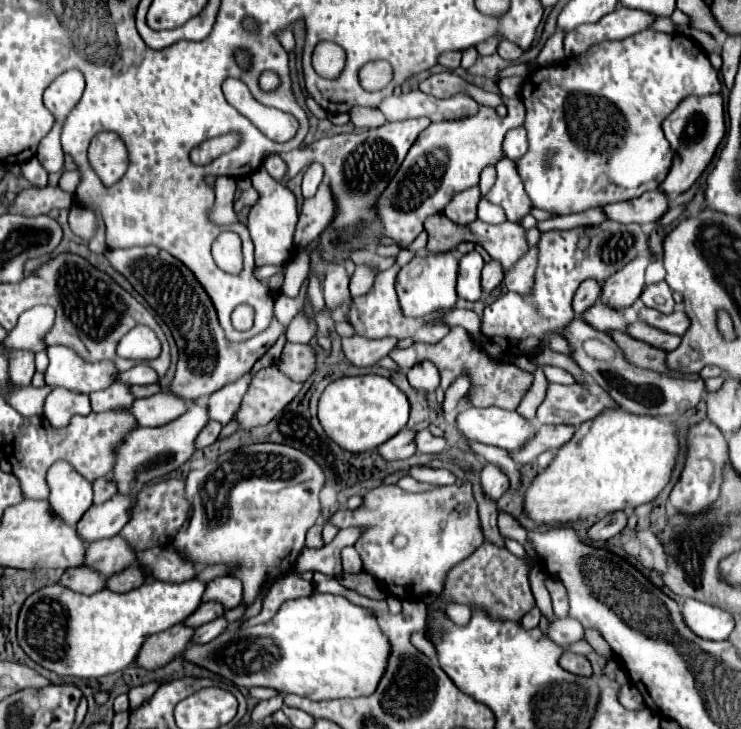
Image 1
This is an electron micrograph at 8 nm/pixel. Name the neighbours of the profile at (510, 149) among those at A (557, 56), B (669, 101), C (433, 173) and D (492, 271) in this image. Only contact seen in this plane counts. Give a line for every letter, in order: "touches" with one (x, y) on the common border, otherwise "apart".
A: apart
B: touches (527, 143)
C: touches (505, 134)
D: apart

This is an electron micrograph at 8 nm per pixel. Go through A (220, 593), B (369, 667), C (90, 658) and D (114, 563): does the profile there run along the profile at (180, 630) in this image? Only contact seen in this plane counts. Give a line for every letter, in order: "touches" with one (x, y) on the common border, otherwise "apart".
A: apart
B: touches (184, 650)
C: touches (152, 635)
D: apart

